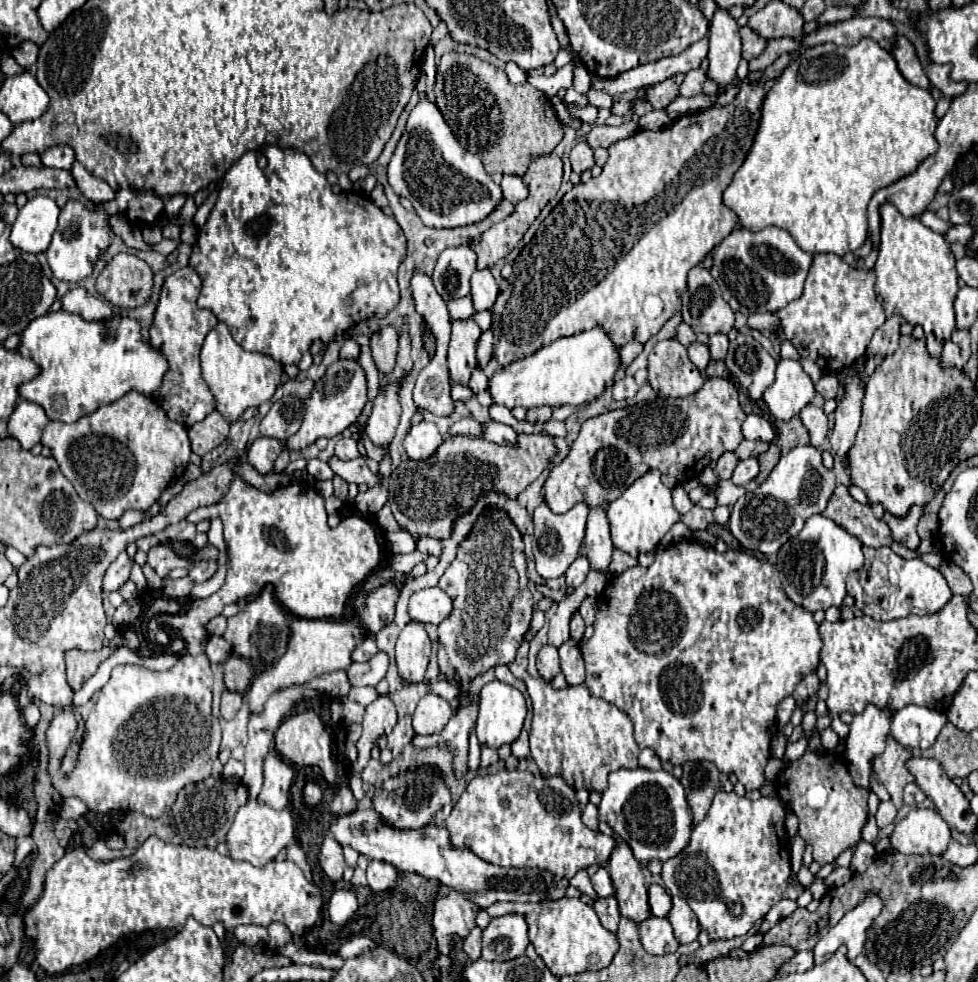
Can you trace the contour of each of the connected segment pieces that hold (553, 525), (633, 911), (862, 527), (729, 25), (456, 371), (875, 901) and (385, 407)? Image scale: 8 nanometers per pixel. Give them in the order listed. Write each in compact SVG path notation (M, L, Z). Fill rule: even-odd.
M542 502L534 510L532 550L534 550L534 558L536 558L536 570L542 578L550 580L550 578L562 576L568 570L568 566L578 558L578 550L580 550L580 544L584 540L588 512L590 512L590 508L586 502L578 502L566 514L554 514L546 502Z
M618 842L606 868L614 882L622 916L636 924L650 918L652 914L650 914L650 904L648 904L648 886L644 884L642 866L634 858L626 842Z
M836 486L836 490L830 496L830 502L822 514L826 518L838 522L842 528L850 530L850 534L860 538L864 546L882 548L882 546L892 544L886 522L874 518L870 504L854 502L854 498L850 498L846 486Z
M716 10L710 22L710 68L708 78L718 84L722 92L736 80L736 68L740 62L740 34L736 20L726 10Z
M474 318L452 322L452 340L448 348L448 370L452 382L468 384L472 370L476 368L476 344L482 330Z
M868 892L844 918L830 928L830 932L814 946L814 962L826 962L840 946L848 948L848 958L854 960L864 950L866 932L874 918L882 912L884 900L876 892Z
M394 382L394 384L386 386L384 390L380 390L374 400L374 408L372 408L372 414L370 414L368 426L366 426L366 434L372 444L389 451L398 420L400 420L398 382Z

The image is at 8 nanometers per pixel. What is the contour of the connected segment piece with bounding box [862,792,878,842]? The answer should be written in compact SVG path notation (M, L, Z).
M874 792L870 794L870 800L868 800L868 810L870 810L870 816L868 816L868 822L862 830L862 840L866 842L874 842L878 838L878 824L876 824L876 808L874 806Z

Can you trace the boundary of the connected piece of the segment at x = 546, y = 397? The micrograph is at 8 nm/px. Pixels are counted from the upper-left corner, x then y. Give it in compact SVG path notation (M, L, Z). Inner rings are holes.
M594 326L580 334L560 338L536 354L522 358L502 372L496 372L490 378L490 394L494 404L502 404L506 408L522 406L580 406L598 398L606 388L612 386L614 374L620 368L620 348L610 340L602 326Z

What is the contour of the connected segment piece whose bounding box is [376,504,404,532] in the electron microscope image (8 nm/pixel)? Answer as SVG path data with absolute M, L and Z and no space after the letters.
M388 504L376 514L376 518L378 518L378 524L380 524L386 532L398 532L398 530L404 530L404 528L396 522L396 518L394 518L394 514L392 514L392 510L390 510Z

